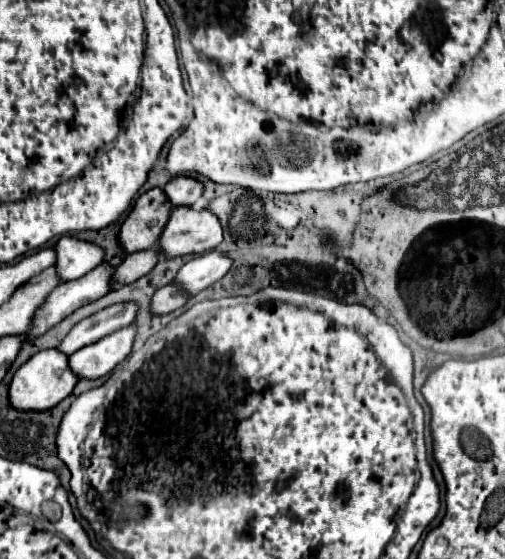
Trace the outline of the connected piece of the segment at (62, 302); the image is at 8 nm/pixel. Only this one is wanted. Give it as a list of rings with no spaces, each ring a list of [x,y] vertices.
[[[102,263],[98,269],[92,269],[84,277],[58,285],[54,293],[50,293],[50,297],[42,303],[42,309],[34,313],[34,327],[30,327],[30,333],[24,335],[26,341],[44,335],[82,305],[104,297],[110,291],[112,271],[114,269],[110,265]]]

